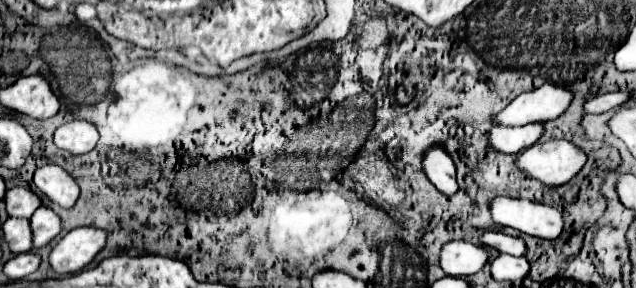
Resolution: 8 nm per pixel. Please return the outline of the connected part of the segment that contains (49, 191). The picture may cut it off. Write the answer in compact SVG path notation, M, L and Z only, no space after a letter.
M44 165L34 173L34 185L62 209L74 207L80 189L78 183L58 165Z

